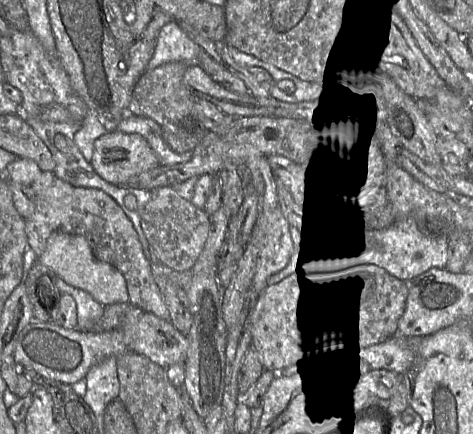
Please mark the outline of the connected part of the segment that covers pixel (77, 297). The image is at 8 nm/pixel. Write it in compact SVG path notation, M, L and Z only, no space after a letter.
M55 276L55 283L60 294L69 294L75 300L77 312L77 328L83 331L94 331L93 327L98 323L98 321L102 317L105 306L101 305L95 299L93 299L93 297L88 292L68 285L59 276Z

